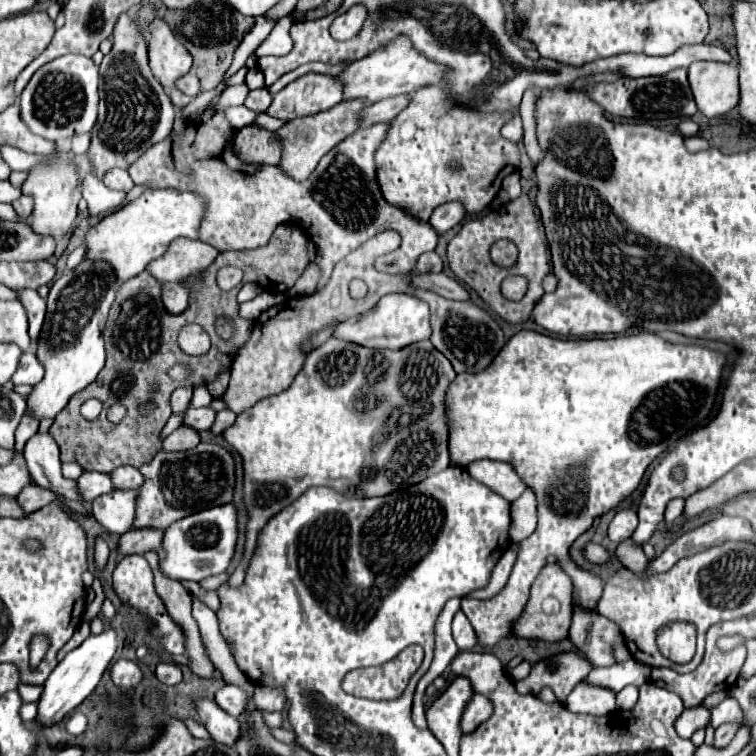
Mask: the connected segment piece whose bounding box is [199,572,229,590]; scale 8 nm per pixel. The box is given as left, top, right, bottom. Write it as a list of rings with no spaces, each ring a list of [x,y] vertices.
[[[225,572],[225,574],[219,574],[219,576],[211,576],[211,578],[207,578],[207,580],[203,580],[203,582],[199,582],[205,590],[217,590],[221,584],[225,584],[229,580],[229,574]]]

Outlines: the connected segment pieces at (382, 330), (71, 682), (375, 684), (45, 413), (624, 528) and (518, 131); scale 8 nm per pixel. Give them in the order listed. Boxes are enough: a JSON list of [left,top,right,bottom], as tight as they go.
[[335,294,431,350],[37,628,117,726],[343,646,423,700],[27,260,117,420],[609,510,637,542],[503,118,523,144]]

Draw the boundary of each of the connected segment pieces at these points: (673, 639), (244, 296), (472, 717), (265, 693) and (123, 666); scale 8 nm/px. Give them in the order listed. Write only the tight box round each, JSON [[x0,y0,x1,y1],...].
[[657,622,695,662],[237,283,263,303],[463,694,493,734],[253,686,287,712],[111,658,143,688]]

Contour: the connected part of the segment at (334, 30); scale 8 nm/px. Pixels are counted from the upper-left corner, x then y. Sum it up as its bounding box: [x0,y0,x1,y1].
[331,4,367,40]

